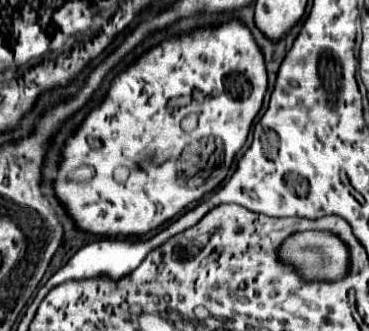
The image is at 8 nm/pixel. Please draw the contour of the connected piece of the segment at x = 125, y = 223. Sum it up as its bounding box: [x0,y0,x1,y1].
[55,21,267,237]

